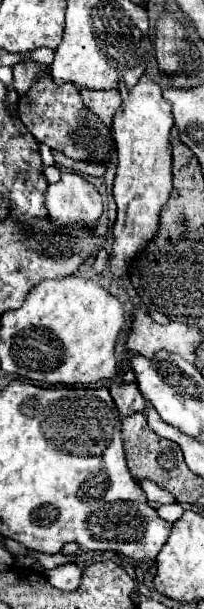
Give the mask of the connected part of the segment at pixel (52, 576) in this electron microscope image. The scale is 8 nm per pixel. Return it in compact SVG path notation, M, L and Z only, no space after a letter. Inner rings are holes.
M63 564L53 570L45 570L47 580L59 590L77 590L83 578L83 570L77 564Z

